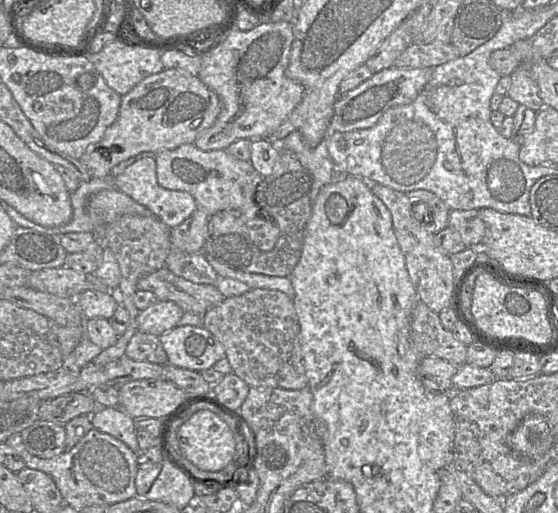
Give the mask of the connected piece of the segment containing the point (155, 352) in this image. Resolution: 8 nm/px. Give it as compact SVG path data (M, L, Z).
M137 331L131 338L125 356L136 360L166 365L168 356L159 336Z

